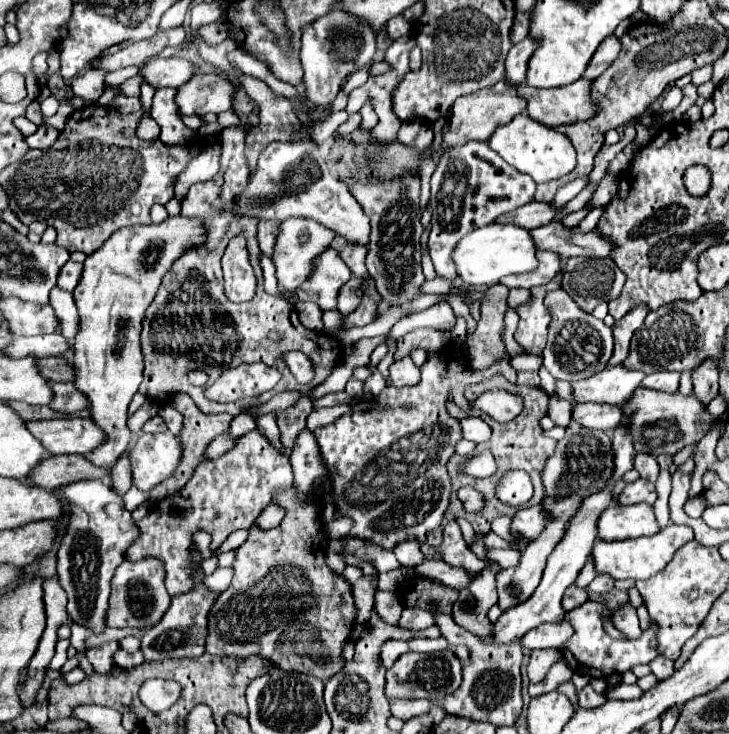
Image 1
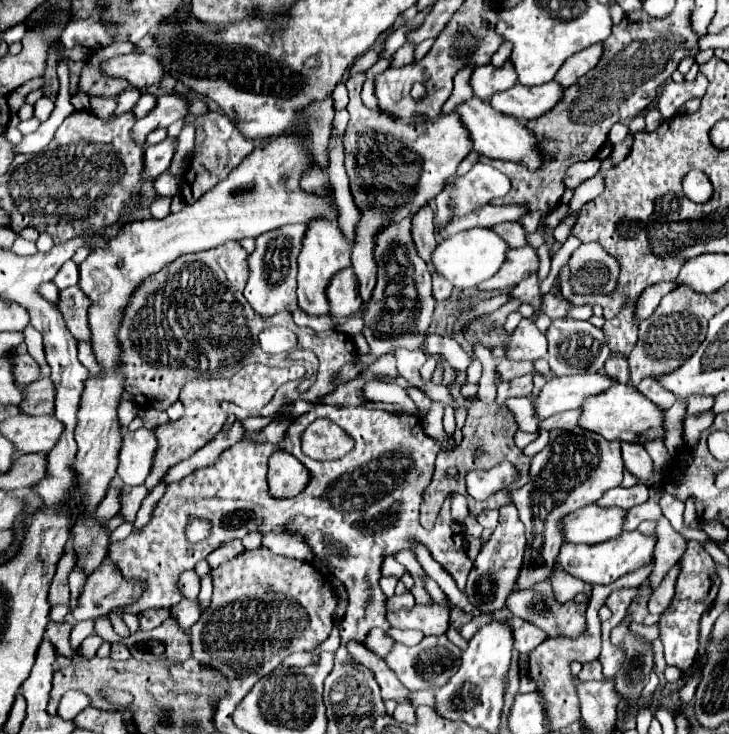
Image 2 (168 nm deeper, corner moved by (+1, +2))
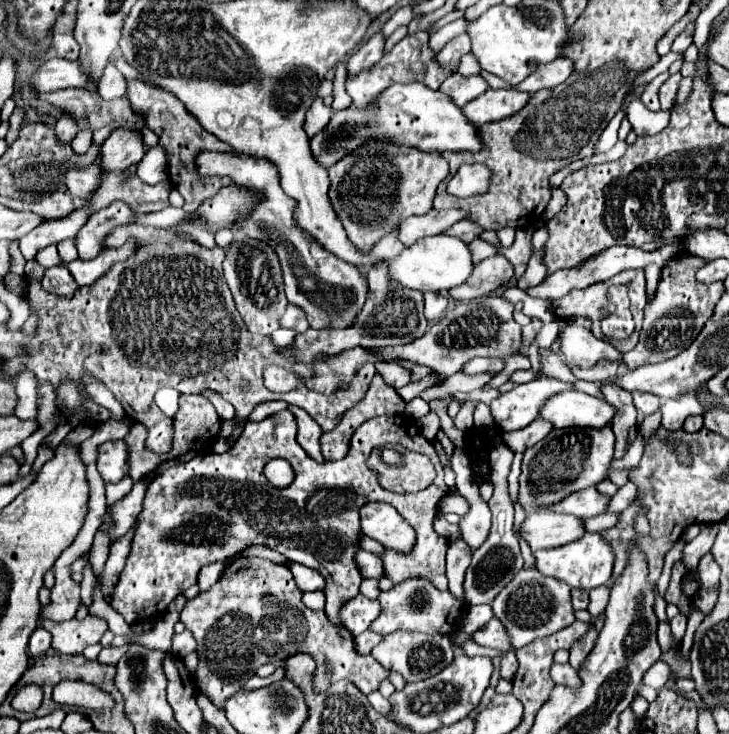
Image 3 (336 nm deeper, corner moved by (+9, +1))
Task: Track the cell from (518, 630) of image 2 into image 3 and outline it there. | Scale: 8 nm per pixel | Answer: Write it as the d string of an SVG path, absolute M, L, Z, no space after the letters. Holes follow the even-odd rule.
M496 617L490 619L490 623L486 627L482 627L480 631L476 631L472 635L472 639L478 645L482 645L482 647L492 647L492 649L502 649L502 651L508 651L510 649L506 629L502 627L502 623Z

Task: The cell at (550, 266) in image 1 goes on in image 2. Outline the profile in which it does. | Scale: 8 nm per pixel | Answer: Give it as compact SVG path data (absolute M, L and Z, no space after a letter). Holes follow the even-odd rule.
M532 246L510 248L508 262L498 270L496 276L484 280L480 284L480 290L510 290L530 274L538 272L538 268L540 268L540 258L536 248Z

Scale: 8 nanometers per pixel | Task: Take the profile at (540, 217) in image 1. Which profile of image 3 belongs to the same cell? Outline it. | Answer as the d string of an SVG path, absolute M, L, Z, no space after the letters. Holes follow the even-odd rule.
M432 209L426 215L420 215L420 217L412 215L412 217L404 219L396 227L396 231L398 231L398 239L404 245L412 245L412 243L416 243L422 237L438 235L440 231L448 229L450 225L454 225L456 221L462 221L462 219L466 219L466 211L460 211L460 209L436 211L436 209Z

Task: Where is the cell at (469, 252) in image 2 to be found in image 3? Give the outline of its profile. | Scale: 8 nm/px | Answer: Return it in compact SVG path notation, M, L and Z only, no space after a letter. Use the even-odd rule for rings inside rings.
M434 235L428 239L418 239L410 247L406 247L400 255L388 261L388 279L394 283L400 283L402 287L416 289L416 291L448 291L452 287L458 287L462 281L466 281L472 273L472 259L468 245L462 243L456 237L448 235Z

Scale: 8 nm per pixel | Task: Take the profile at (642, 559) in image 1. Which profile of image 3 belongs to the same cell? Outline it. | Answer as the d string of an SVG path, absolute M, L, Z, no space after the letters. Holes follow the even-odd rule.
M586 533L580 539L576 539L576 543L568 543L564 547L556 547L556 549L536 551L534 559L536 559L536 569L542 575L560 579L560 581L568 583L572 589L590 591L590 589L610 581L614 551L612 551L612 547L608 543L604 543L604 539L598 533Z

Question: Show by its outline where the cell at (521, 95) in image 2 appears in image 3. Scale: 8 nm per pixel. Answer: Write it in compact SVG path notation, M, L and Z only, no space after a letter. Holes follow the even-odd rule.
M488 89L482 95L478 95L478 99L468 101L462 109L466 119L478 127L478 125L500 121L514 115L526 105L528 99L530 99L528 93L520 93L516 89L510 89L510 91Z

